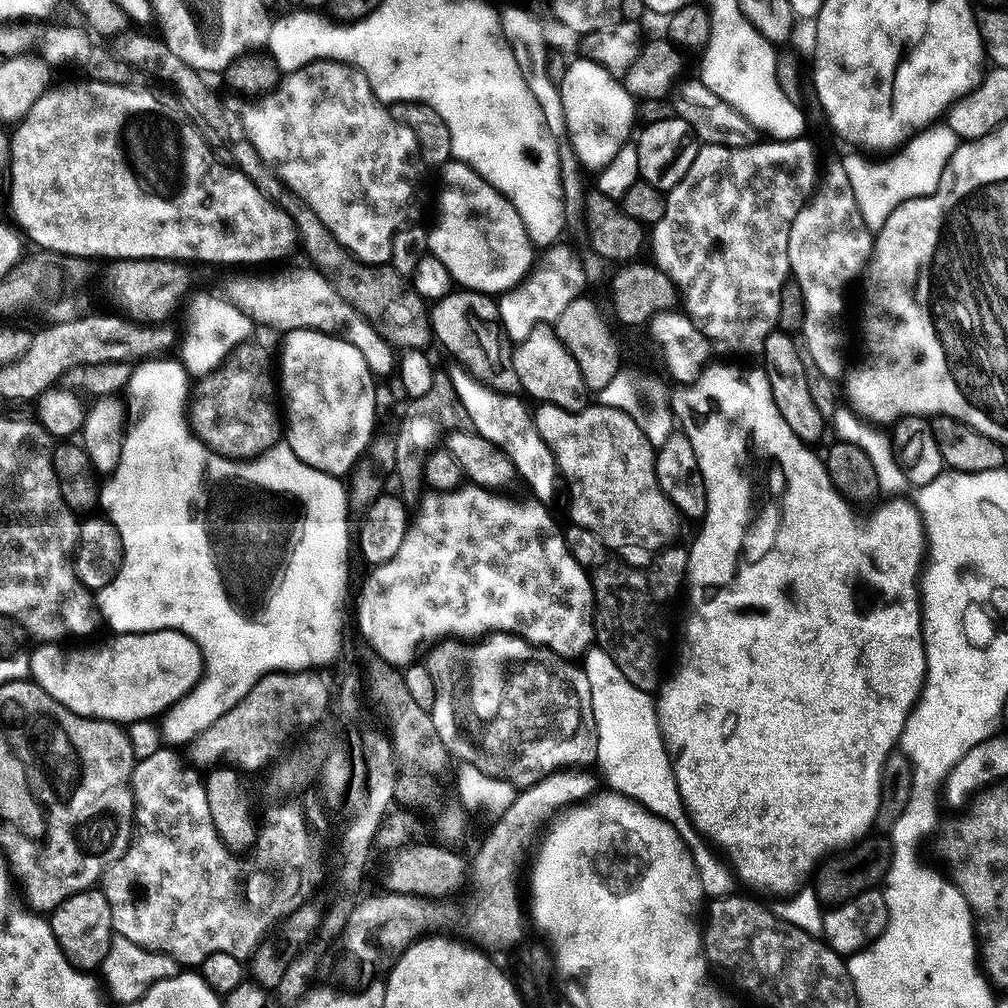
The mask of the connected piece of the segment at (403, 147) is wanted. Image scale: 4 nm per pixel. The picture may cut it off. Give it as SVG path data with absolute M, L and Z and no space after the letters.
M313 60L305 68L287 73L272 91L265 92L253 100L256 100L253 104L246 105L242 110L239 109L238 115L246 130L246 138L252 143L254 150L258 150L264 165L282 181L285 188L289 188L299 200L304 201L307 208L314 210L314 214L318 214L326 230L334 234L334 238L347 252L351 252L364 264L387 265L392 259L392 239L397 228L401 227L403 220L400 219L404 216L404 208L411 206L412 199L416 196L416 183L420 180L421 165L418 163L420 151L418 142L414 138L414 130L410 130L410 126L395 120L391 111L386 107L385 101L380 100L374 94L366 74L362 74L350 64L339 64L336 60Z

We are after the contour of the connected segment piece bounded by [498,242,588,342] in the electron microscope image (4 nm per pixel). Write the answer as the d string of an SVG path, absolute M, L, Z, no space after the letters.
M557 242L551 246L545 247L544 252L539 253L538 259L535 261L534 267L511 292L501 295L498 300L498 308L500 304L500 320L502 332L509 341L519 342L526 338L526 334L530 334L532 328L537 328L539 324L551 325L558 318L558 314L562 314L562 310L566 310L566 306L570 306L570 302L574 302L581 295L580 292L587 282L588 276L584 273L584 264L564 245L564 242Z

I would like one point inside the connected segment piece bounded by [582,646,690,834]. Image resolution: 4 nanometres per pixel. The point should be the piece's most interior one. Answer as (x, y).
(631, 755)

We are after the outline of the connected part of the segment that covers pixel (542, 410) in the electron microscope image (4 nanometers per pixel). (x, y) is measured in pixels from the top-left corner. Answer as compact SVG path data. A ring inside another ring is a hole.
M597 402L591 406L584 408L581 412L567 412L553 404L537 403L534 408L534 423L536 433L544 439L544 445L548 448L549 453L558 469L562 480L568 483L568 492L572 495L572 520L576 524L581 524L584 528L589 528L592 532L600 535L600 540L608 548L656 548L655 550L663 550L673 543L672 540L680 532L680 523L682 517L674 506L674 502L670 502L670 498L666 498L666 494L658 486L658 478L656 477L656 448L651 440L646 438L646 434L639 428L638 422L622 409L607 408Z

